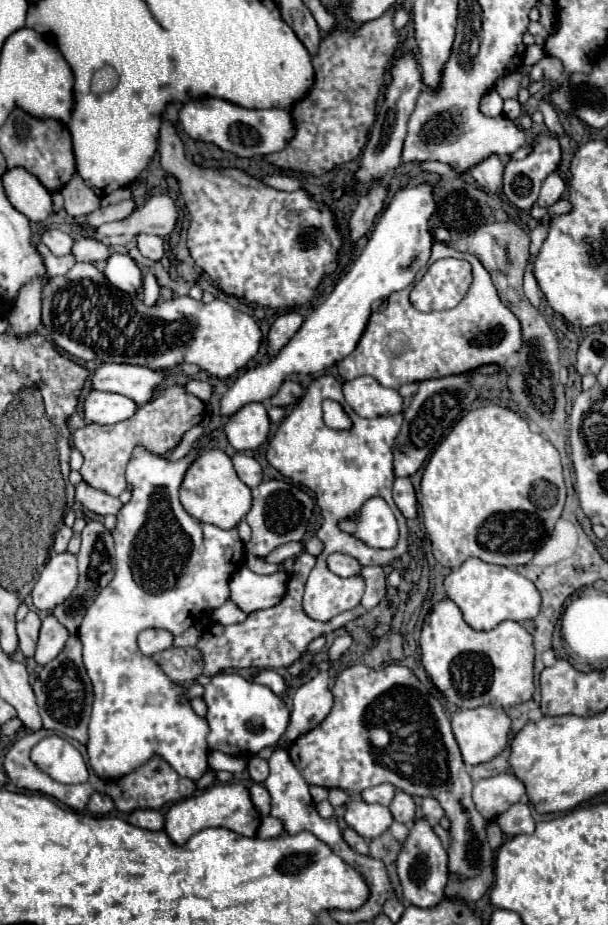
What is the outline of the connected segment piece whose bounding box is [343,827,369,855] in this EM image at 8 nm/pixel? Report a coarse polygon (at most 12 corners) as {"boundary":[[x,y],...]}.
{"boundary":[[343,829],[343,839],[357,853],[367,855],[367,841],[353,829]]}

